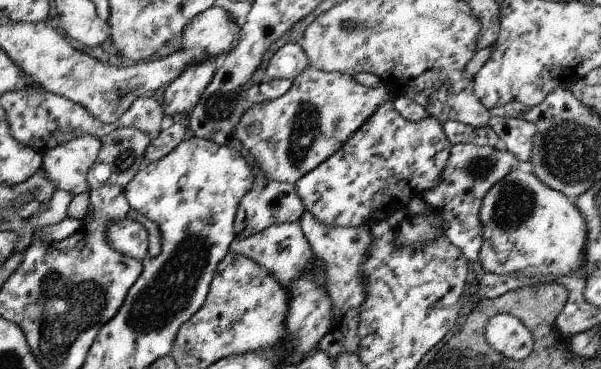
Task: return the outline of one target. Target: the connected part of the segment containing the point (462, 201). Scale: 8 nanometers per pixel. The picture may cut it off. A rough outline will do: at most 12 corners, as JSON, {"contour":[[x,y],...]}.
{"contour":[[488,125],[441,126],[452,145],[422,198],[475,262],[492,185],[523,163]]}

